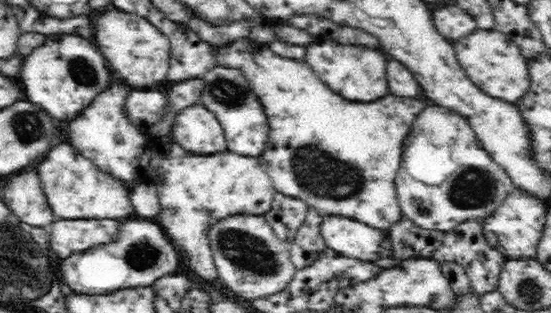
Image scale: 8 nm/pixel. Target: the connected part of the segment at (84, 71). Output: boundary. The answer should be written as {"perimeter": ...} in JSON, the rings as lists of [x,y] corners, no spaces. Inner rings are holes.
{"perimeter":[[[63,35],[56,40],[47,40],[44,46],[36,48],[36,52],[32,52],[30,56],[26,56],[22,68],[20,68],[20,80],[19,82],[24,86],[22,90],[26,96],[27,100],[30,100],[32,104],[40,104],[42,110],[46,110],[48,114],[53,118],[68,118],[68,120],[76,118],[90,102],[92,98],[96,95],[100,95],[107,88],[108,80],[110,80],[110,72],[106,66],[106,58],[100,54],[100,50],[96,48],[94,42],[90,44],[88,40],[78,35]]]}

